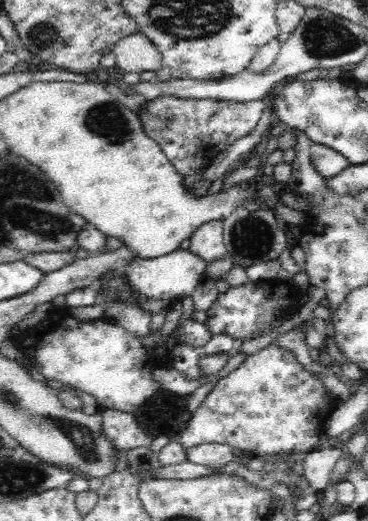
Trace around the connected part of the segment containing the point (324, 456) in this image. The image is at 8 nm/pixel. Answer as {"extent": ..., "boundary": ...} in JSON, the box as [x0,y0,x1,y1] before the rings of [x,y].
{"extent":[303,444,341,493],"boundary":[[[323,444],[321,448],[307,453],[303,463],[304,477],[311,483],[312,493],[327,488],[331,470],[340,458],[341,450],[333,444]]]}

